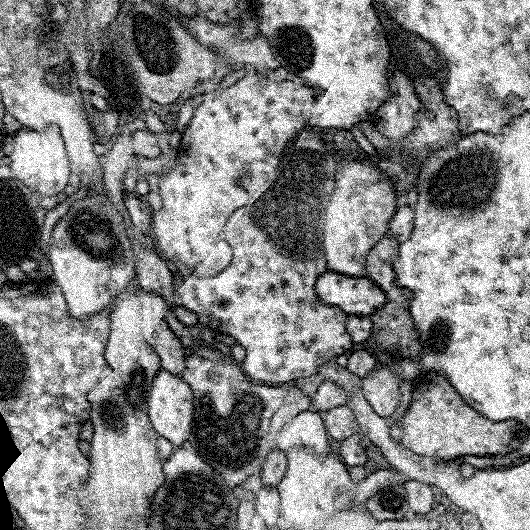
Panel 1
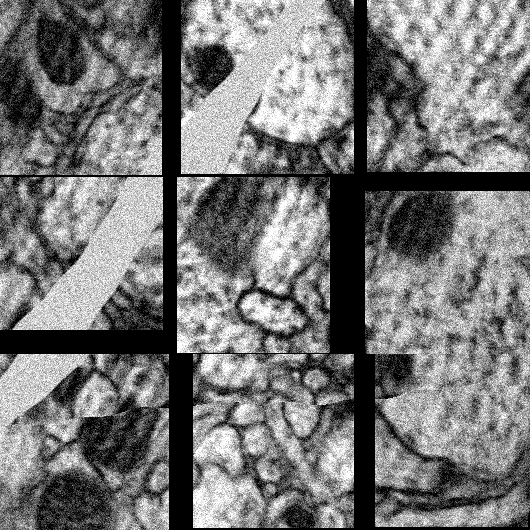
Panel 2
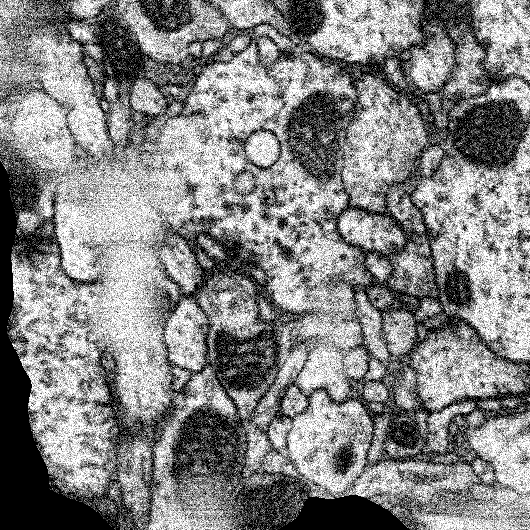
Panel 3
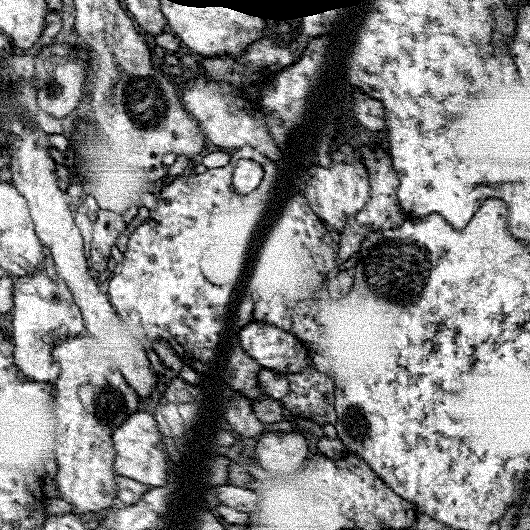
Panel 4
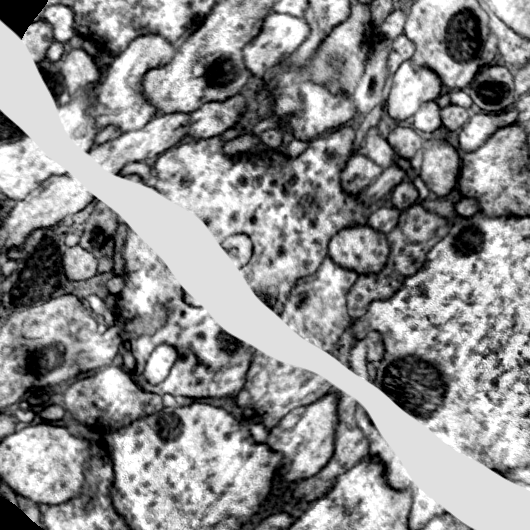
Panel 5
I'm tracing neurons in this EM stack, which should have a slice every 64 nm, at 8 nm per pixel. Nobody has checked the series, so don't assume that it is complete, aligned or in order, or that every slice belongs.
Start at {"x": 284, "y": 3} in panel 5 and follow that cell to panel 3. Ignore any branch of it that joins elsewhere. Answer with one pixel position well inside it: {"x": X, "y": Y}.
{"x": 180, "y": 377}

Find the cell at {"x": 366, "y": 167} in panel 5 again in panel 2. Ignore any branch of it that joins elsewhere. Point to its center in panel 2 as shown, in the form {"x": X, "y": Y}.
{"x": 280, "y": 380}

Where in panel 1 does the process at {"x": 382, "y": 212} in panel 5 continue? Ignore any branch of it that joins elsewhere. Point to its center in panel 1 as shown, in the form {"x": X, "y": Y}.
{"x": 359, "y": 328}

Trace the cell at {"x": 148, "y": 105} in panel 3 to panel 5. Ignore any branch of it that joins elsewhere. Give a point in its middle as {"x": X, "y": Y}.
{"x": 77, "y": 262}

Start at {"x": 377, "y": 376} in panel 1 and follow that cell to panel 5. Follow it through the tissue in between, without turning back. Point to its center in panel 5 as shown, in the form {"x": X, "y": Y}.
{"x": 440, "y": 165}

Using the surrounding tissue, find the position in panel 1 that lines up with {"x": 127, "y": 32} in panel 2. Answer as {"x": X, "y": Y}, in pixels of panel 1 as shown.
{"x": 222, "y": 17}

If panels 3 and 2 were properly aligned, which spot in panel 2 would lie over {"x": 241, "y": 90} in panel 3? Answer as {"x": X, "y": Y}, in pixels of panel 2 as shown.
{"x": 127, "y": 139}

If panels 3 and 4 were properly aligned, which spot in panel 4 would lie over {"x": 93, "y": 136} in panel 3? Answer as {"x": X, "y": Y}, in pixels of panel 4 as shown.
{"x": 59, "y": 231}

